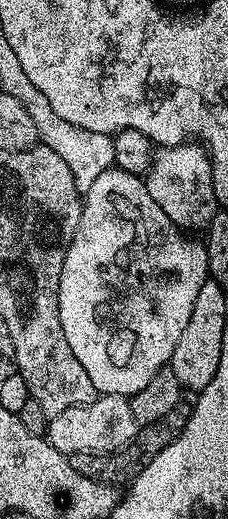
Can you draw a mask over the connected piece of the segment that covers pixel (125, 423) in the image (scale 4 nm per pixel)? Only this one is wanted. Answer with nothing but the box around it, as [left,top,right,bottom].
[45,393,140,455]

